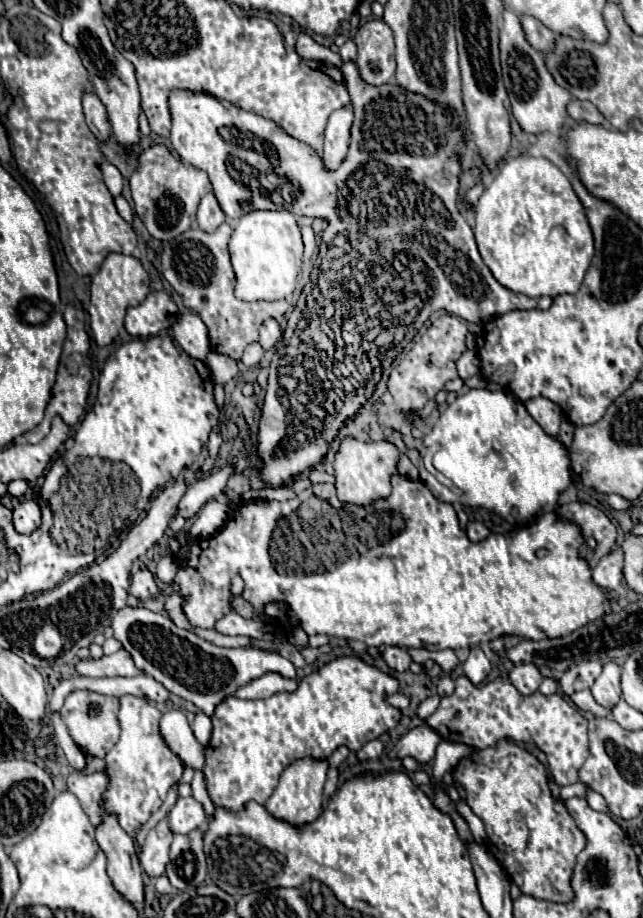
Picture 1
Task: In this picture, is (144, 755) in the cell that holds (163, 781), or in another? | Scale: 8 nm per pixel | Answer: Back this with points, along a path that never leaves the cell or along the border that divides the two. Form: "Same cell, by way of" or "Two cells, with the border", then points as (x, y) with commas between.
Same cell, by way of (158, 776)

